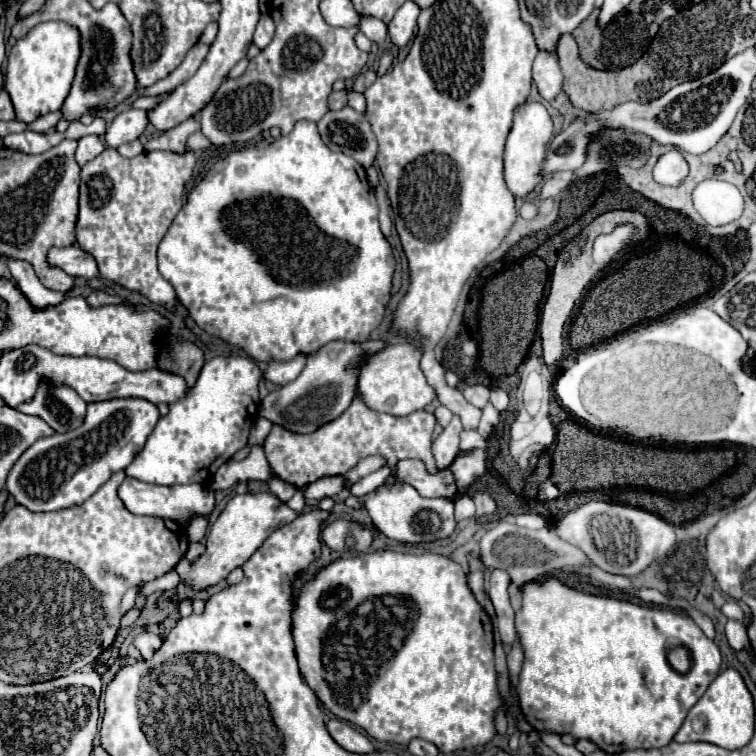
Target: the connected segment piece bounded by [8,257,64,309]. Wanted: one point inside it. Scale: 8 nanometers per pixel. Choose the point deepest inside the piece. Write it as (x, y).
(37, 294)

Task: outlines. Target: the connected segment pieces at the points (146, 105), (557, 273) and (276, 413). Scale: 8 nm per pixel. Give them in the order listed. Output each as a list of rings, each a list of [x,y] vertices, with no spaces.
[[[158,95],[158,97],[138,97],[138,99],[134,99],[132,101],[132,107],[136,107],[136,109],[152,109],[154,105],[158,105],[162,99],[166,99],[168,95]]]
[[[610,211],[600,217],[596,217],[588,227],[582,229],[578,237],[574,237],[558,255],[558,261],[554,265],[552,273],[552,283],[550,283],[550,293],[542,307],[542,317],[540,317],[540,339],[542,339],[542,349],[544,349],[544,363],[546,365],[556,365],[562,355],[564,355],[564,325],[571,319],[574,303],[582,295],[584,287],[592,281],[592,277],[598,273],[598,265],[592,259],[592,245],[594,239],[602,233],[612,233],[618,225],[634,225],[634,235],[632,239],[642,239],[644,233],[648,231],[648,219],[636,211]]]
[[[332,341],[320,347],[316,353],[308,357],[308,363],[298,379],[286,383],[276,391],[270,391],[262,399],[258,415],[292,433],[314,433],[322,425],[338,419],[354,399],[352,385],[356,385],[356,377],[352,377],[352,373],[344,373],[344,365],[352,365],[356,357],[364,357],[364,353],[376,353],[376,349],[382,347],[384,341],[364,341],[364,343]]]

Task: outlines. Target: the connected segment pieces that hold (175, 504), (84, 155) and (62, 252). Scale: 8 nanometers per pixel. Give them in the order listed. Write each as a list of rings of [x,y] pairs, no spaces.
[[[126,477],[122,485],[118,487],[118,497],[122,505],[134,513],[134,515],[150,515],[160,519],[172,519],[172,521],[184,521],[184,517],[190,515],[208,515],[214,509],[214,491],[210,487],[202,485],[174,485],[174,487],[162,487],[162,485],[148,485],[144,481],[136,481],[132,477]]]
[[[86,135],[78,141],[78,149],[76,149],[76,161],[78,165],[86,165],[88,161],[92,161],[94,157],[98,157],[102,151],[106,149],[106,145],[100,141],[98,135]]]
[[[76,245],[50,249],[48,251],[48,265],[58,267],[72,277],[84,277],[84,279],[96,277],[96,261],[92,261],[92,257],[88,257],[88,253],[84,253]]]

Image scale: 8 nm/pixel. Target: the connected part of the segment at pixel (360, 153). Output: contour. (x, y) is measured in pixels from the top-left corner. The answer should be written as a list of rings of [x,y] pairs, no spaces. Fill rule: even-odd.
[[[352,107],[328,111],[318,121],[318,129],[324,137],[324,143],[332,151],[342,151],[354,157],[364,169],[374,163],[378,155],[378,143],[368,119],[362,113],[356,113]]]

